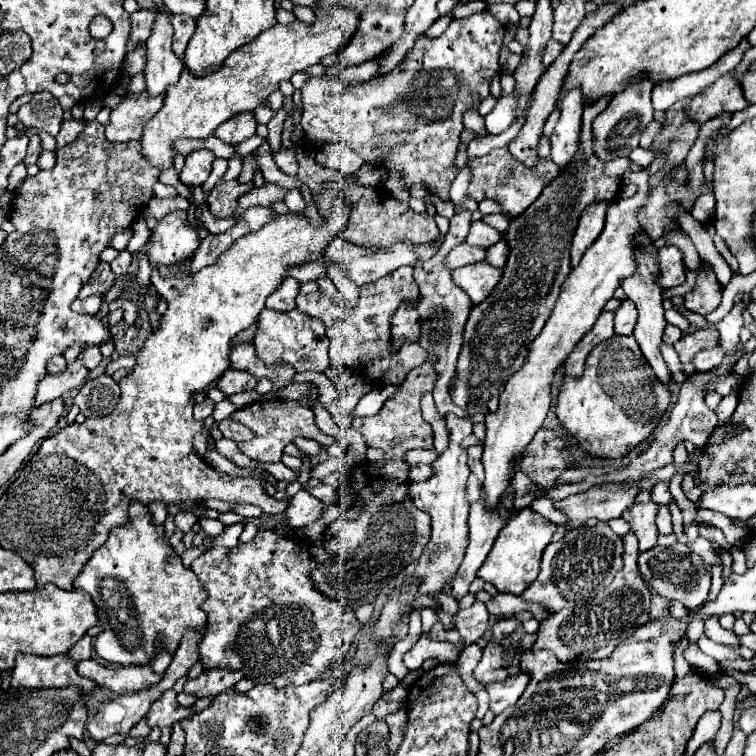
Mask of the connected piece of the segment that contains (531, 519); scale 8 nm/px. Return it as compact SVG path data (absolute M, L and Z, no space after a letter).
M531 507L521 509L499 531L499 537L495 539L491 553L487 555L487 561L481 565L477 575L483 581L493 583L497 587L497 591L501 591L501 593L521 595L527 589L527 585L531 581L535 581L535 577L539 575L539 563L541 563L543 549L551 543L551 537L555 531L557 531L557 525L547 521L539 513L535 513Z

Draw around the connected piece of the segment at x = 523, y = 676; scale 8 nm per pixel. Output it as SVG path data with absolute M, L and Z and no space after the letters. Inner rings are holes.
M519 671L517 675L507 677L505 681L489 683L487 693L491 697L491 711L501 713L507 707L513 707L517 699L523 695L523 689L527 687L527 681L531 681L527 671Z

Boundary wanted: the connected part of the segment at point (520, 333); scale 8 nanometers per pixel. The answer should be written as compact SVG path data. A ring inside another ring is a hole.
M603 97L583 111L581 145L575 159L543 189L541 197L523 215L511 221L509 233L505 235L511 249L505 273L491 297L475 305L467 319L465 341L457 363L457 387L451 391L451 397L471 415L497 409L503 381L507 381L515 369L521 369L531 341L547 323L547 317L555 307L555 297L559 297L559 285L563 285L571 271L569 247L579 221L577 217L591 203L615 203L621 181L603 175L605 163L593 153L591 133L591 121L607 107L607 103L609 99Z

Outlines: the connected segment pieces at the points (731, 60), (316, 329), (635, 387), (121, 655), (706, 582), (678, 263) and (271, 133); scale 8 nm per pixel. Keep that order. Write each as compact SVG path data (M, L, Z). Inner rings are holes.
M743 39L735 49L731 49L731 53L727 53L727 57L721 57L715 65L711 65L711 67L699 71L699 73L683 75L683 77L663 81L663 83L655 85L653 107L661 109L661 111L667 111L677 101L699 95L705 87L713 85L721 75L733 71L739 65L739 61L743 59L743 53L747 53L747 49L751 49L751 43L747 39Z
M297 307L285 313L263 309L263 313L257 319L257 333L253 341L257 347L257 357L263 359L267 365L283 361L289 363L297 373L301 371L323 373L329 367L329 357L327 357L329 341L325 337L323 323L315 321L315 317L311 319L305 313L299 313Z
M625 337L625 339L607 339L599 343L587 357L583 377L581 379L565 377L561 381L555 413L557 413L559 425L567 431L567 437L575 439L575 443L581 445L587 455L599 457L599 459L621 459L655 431L669 403L671 403L669 389L657 381L637 341L633 337Z
M137 501L129 505L129 523L111 529L109 539L93 553L73 587L89 593L97 605L103 625L103 633L95 639L97 655L119 665L151 663L157 653L153 647L157 635L163 635L161 649L175 653L187 629L207 625L207 613L201 609L207 593L201 581L183 567L181 557L165 541L163 525L155 525L149 509Z
M675 543L671 547L657 545L645 553L639 553L637 565L653 593L667 597L671 601L681 601L687 609L695 609L703 605L703 601L707 601L709 597L711 575L705 571L705 561L701 557L695 561L693 551L689 551L689 547L683 543Z
M675 245L661 247L657 251L657 263L659 263L659 285L663 285L663 289L683 285L683 261L681 251Z
M279 109L275 113L275 117L267 123L268 137L267 141L270 144L272 152L277 152L281 149L281 133L283 129L283 121L287 119L287 111L285 109Z

